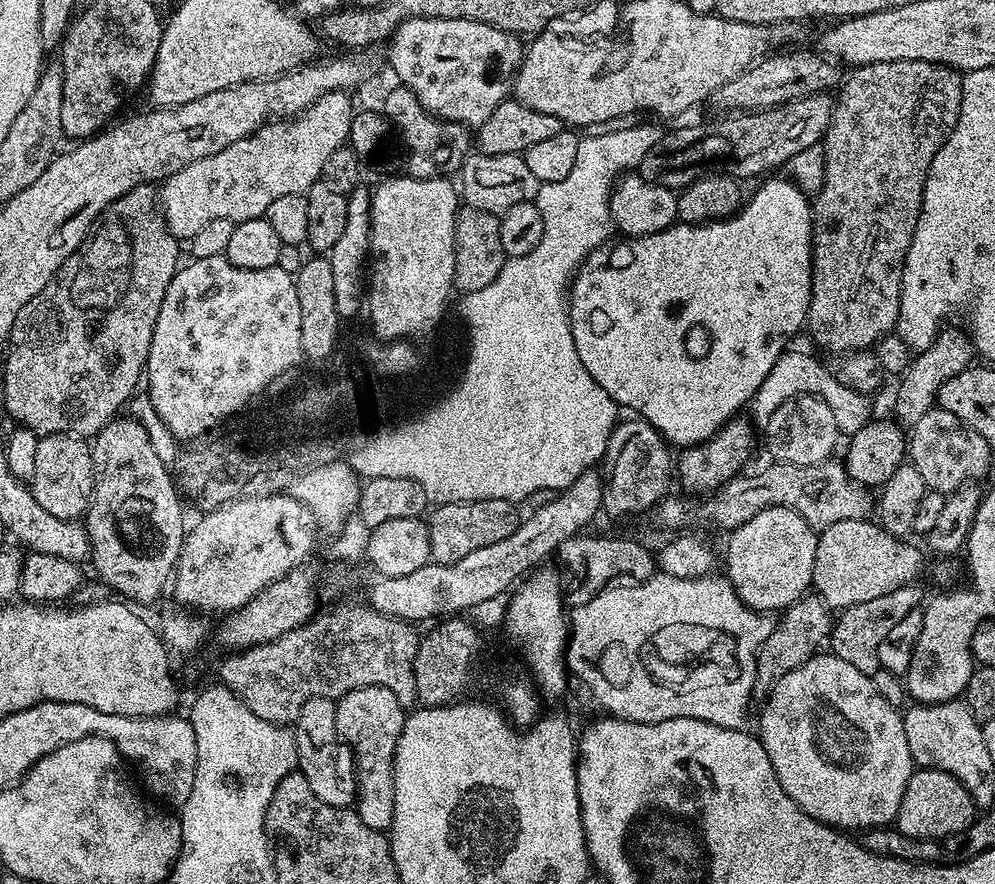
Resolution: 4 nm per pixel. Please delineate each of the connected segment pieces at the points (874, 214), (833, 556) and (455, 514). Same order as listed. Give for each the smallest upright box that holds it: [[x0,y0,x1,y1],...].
[[806,60,962,354],[812,518,925,610],[426,500,522,564]]

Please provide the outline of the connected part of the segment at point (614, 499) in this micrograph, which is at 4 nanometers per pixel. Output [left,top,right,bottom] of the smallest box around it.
[602,418,674,516]

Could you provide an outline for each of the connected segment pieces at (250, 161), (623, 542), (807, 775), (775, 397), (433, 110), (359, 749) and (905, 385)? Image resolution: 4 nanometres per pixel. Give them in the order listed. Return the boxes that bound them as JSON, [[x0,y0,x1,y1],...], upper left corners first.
[[158,92,354,242],[558,534,658,606],[758,654,914,830],[750,350,870,437],[386,16,526,130],[336,686,406,833],[895,327,974,426]]

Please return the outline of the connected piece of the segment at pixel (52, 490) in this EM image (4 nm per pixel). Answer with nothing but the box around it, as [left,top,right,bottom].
[30,433,96,522]

